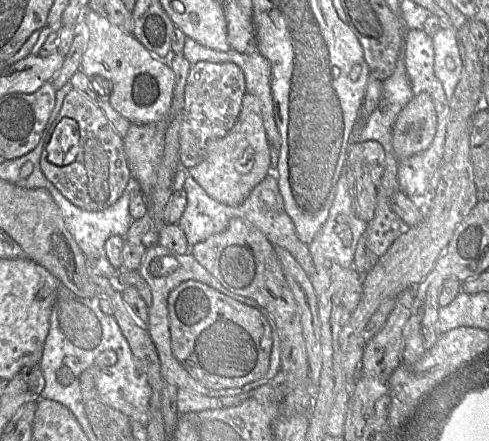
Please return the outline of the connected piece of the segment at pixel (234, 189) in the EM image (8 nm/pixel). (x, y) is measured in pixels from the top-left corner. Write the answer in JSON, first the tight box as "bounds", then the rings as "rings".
{"bounds":[188,93,277,206],"rings":[[[246,93],[235,125],[226,136],[208,140],[203,160],[189,168],[188,173],[211,198],[226,205],[237,206],[276,167],[277,158],[277,148],[270,145],[267,138],[258,99]]]}

